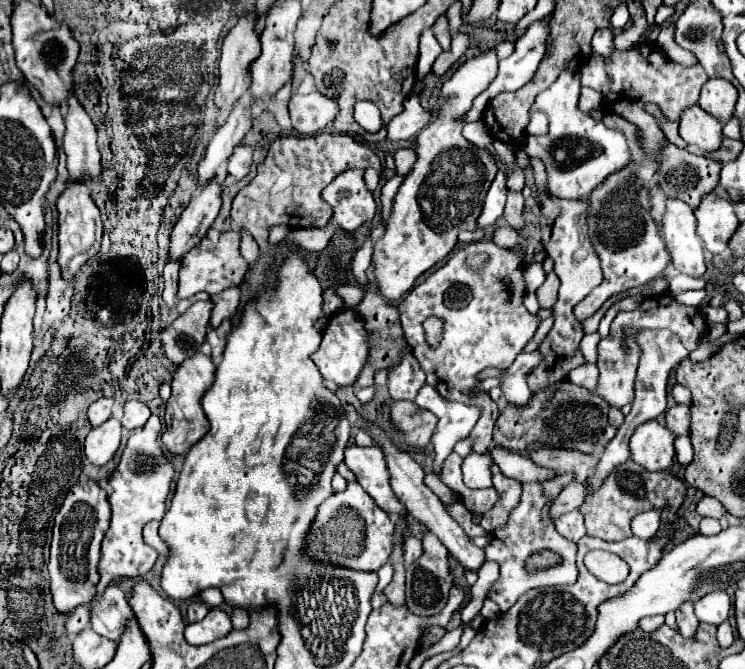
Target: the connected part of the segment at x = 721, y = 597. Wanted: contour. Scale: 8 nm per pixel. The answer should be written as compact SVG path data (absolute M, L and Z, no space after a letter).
M713 591L695 603L695 615L701 623L721 625L729 617L729 595L725 591Z

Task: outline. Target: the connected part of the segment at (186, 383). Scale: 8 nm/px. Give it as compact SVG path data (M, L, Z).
M195 353L193 357L187 357L175 371L171 381L173 391L169 401L165 403L165 431L161 435L161 443L165 451L169 451L171 455L185 455L209 431L209 421L201 409L201 399L205 391L213 385L213 381L215 381L215 365L211 357L203 353Z

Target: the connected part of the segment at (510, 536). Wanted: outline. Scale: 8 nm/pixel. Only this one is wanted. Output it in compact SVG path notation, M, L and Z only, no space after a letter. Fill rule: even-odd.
M529 481L522 485L522 493L519 505L511 512L506 525L493 531L490 542L485 547L485 559L499 563L499 579L491 585L487 599L495 601L501 611L507 611L523 593L535 587L551 587L551 585L571 585L577 581L577 565L575 565L575 553L577 545L563 535L557 533L553 519L549 517L549 509L553 505L553 497L547 497L543 493L541 483ZM539 549L551 549L563 557L563 563L551 569L543 569L537 573L525 571L525 561L531 553Z

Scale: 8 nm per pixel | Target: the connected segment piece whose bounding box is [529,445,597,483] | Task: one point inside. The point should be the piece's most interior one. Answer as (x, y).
(562, 462)

